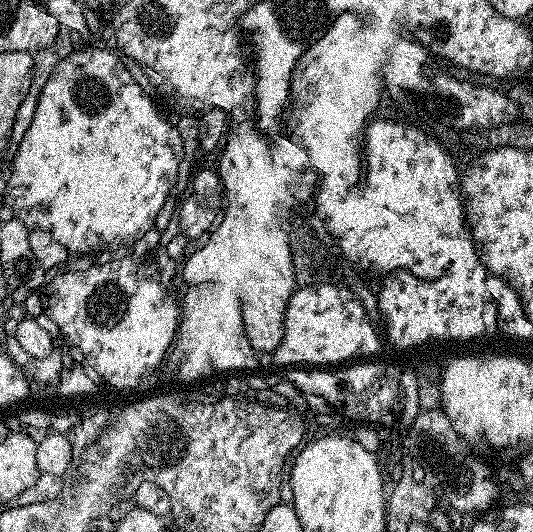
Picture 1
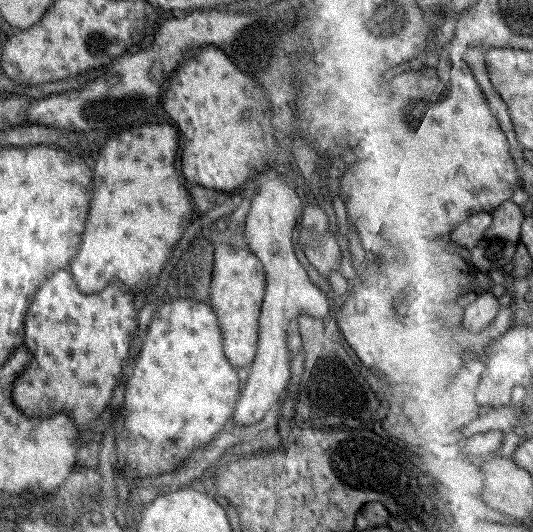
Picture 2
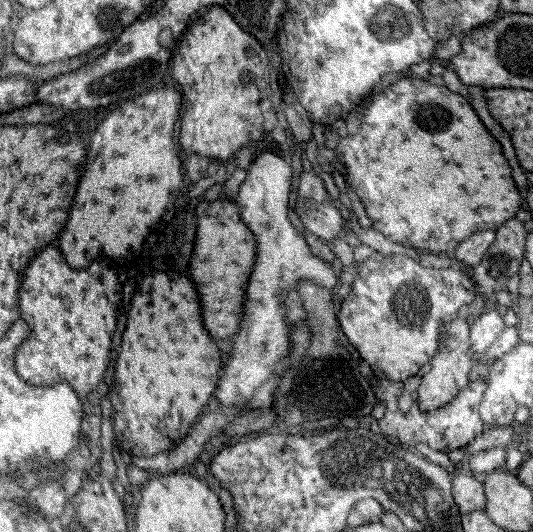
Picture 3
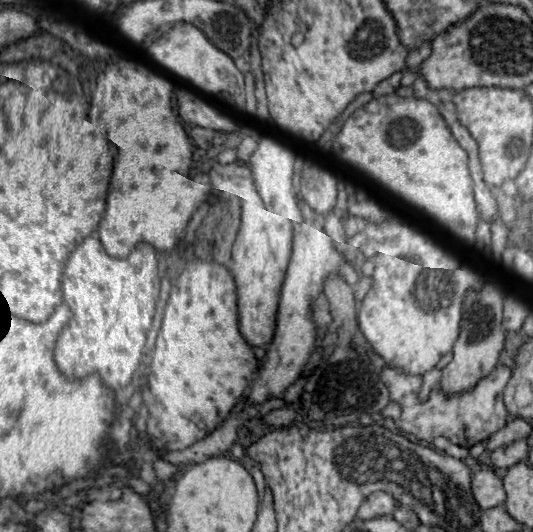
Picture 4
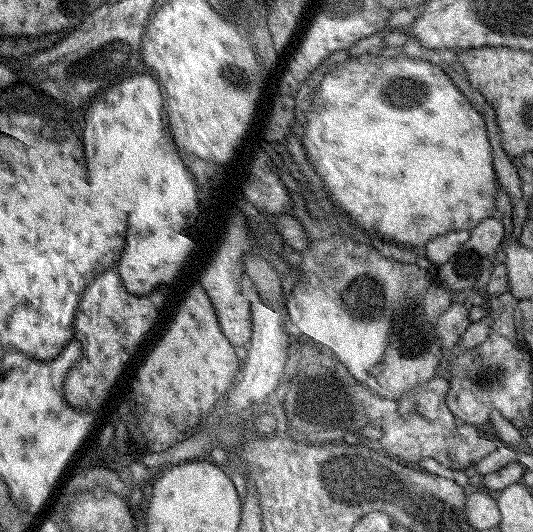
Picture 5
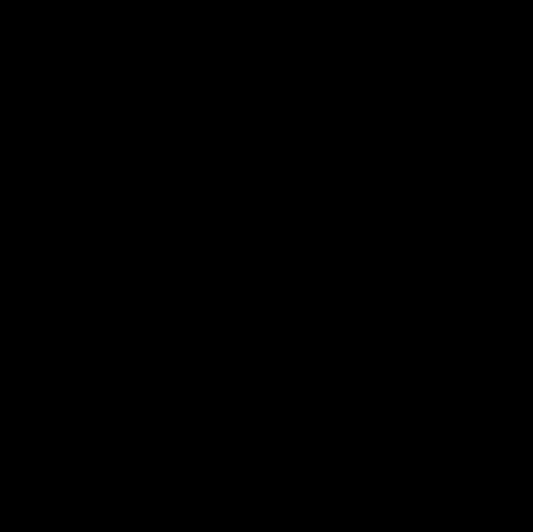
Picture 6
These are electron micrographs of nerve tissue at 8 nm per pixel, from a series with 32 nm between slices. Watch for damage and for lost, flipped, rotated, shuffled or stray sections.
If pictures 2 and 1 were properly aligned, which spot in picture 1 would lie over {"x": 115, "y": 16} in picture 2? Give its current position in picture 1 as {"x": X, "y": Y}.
{"x": 423, "y": 2}

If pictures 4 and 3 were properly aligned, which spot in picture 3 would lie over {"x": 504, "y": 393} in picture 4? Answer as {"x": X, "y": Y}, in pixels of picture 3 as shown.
{"x": 479, "y": 403}

